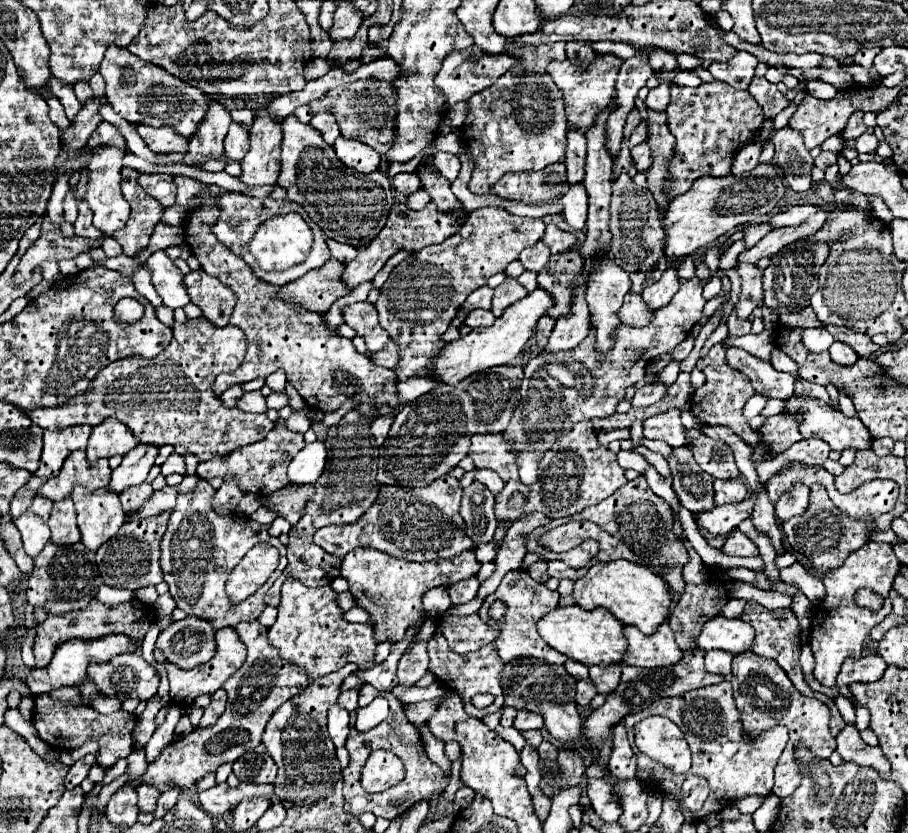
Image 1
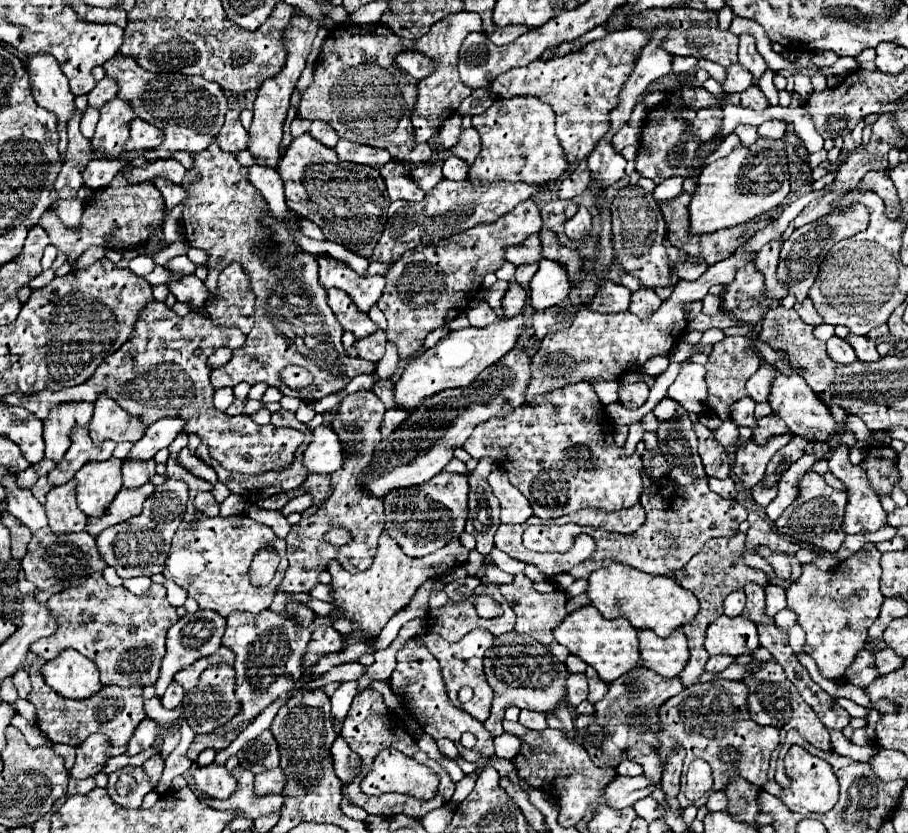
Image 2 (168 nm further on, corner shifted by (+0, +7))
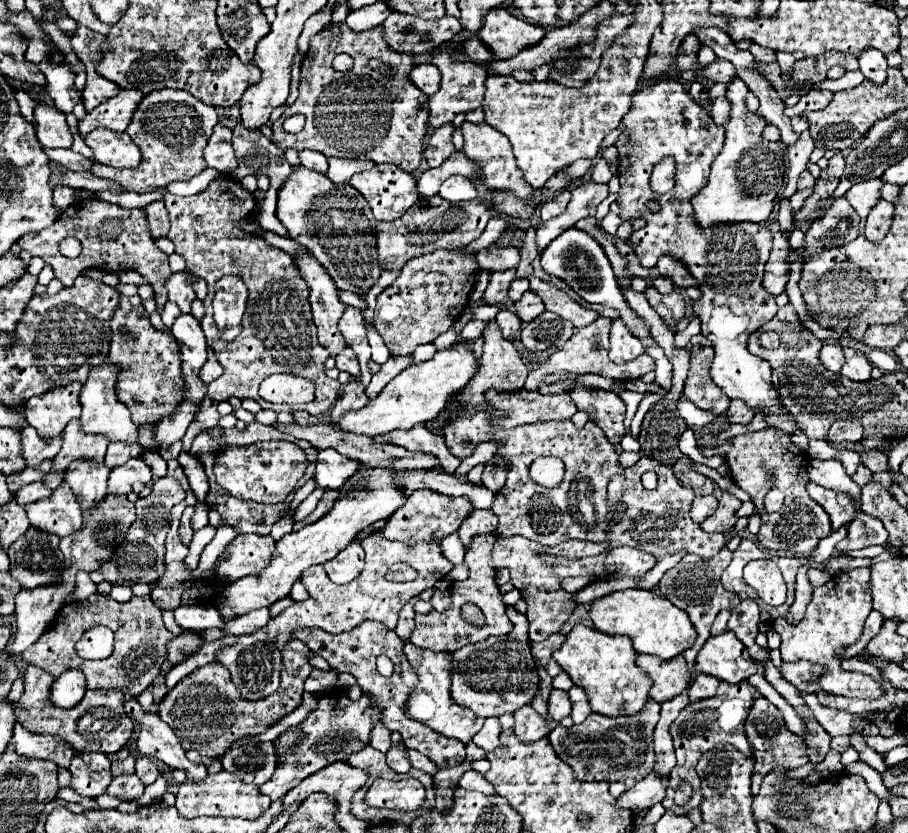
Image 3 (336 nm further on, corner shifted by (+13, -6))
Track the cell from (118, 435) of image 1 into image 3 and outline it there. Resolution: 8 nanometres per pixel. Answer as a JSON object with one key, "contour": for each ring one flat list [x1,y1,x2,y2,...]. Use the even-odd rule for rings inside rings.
{"contour":[[102,362,100,366,90,370,88,380,84,382,84,386,80,390,80,404,82,404,82,416,80,416,82,428,80,430,84,434,100,434,108,442,134,444,134,442,138,442,138,428,130,420,128,408,116,400,116,392,114,392,116,380,118,380,118,368,112,364]]}

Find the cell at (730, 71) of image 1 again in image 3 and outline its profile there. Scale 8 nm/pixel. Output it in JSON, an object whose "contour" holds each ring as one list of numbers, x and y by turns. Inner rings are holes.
{"contour":[[720,96,712,102,712,110,710,110,710,116,712,120,718,124,718,126,724,126,724,122,728,122,728,110,732,108,732,104,728,104,728,98,726,96]]}

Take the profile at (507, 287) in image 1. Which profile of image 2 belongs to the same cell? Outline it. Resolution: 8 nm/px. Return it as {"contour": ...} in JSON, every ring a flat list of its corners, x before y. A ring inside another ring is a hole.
{"contour":[[511,283,509,291,503,297,503,313,505,317,515,317,525,311,527,305,527,291,519,283]]}

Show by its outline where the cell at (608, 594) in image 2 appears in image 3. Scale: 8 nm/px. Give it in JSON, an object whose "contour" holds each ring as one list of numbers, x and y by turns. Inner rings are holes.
{"contour":[[620,590,608,596,596,598,590,604,590,618,594,628,604,634,624,634,632,638,634,650,644,654,660,656,662,660,670,660,690,648,696,640,696,630,688,618,688,614,676,608,668,598,658,596,654,590]]}

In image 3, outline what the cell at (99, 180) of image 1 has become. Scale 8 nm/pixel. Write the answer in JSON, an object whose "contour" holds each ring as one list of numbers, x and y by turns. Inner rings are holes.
{"contour":[[120,90,118,96,106,100,92,112,80,120,80,134,90,134,96,128,108,128,114,132,124,132,132,120,132,112,136,110,136,104,142,100,140,90]]}

